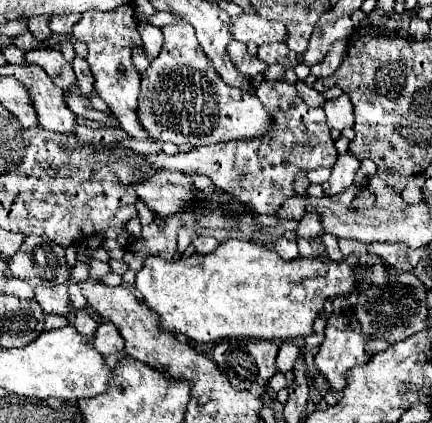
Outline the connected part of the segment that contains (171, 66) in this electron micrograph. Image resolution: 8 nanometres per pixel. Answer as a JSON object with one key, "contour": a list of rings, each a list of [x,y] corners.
{"contour":[[[184,20],[170,22],[168,26],[160,28],[164,34],[164,44],[160,54],[150,62],[148,70],[140,74],[140,108],[138,116],[152,140],[158,142],[172,142],[176,146],[190,144],[190,146],[206,146],[206,144],[218,144],[218,142],[230,142],[240,138],[260,138],[272,130],[272,116],[262,106],[262,102],[248,94],[246,90],[236,90],[220,80],[216,74],[212,62],[208,62],[206,54],[200,50],[200,44],[194,36],[192,24]]]}

